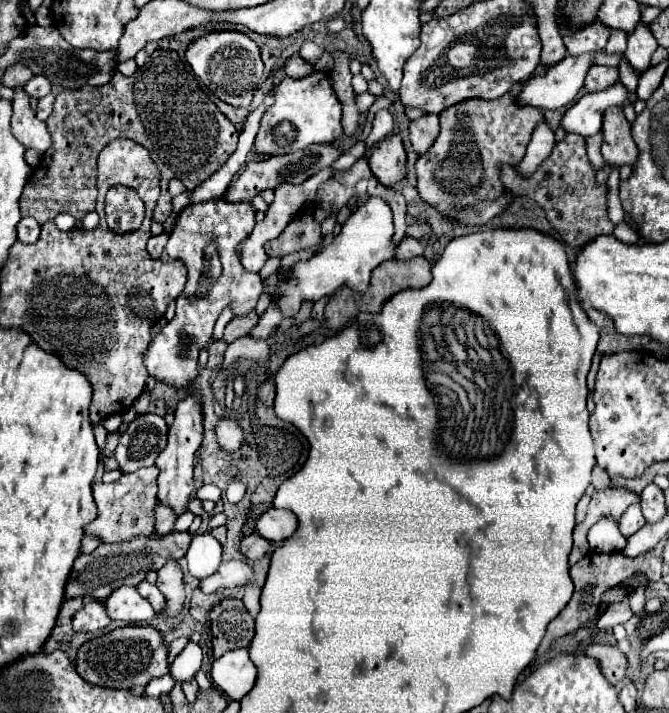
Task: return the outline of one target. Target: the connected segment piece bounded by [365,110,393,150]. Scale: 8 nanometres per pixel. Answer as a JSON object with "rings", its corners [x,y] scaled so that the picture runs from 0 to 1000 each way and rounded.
{"rings":[[[570,154],[561,160],[561,168],[558,168],[558,182],[555,188],[549,191],[546,202],[549,202],[549,210],[555,210],[564,199],[570,199],[581,185],[587,182],[587,165],[578,154]]]}

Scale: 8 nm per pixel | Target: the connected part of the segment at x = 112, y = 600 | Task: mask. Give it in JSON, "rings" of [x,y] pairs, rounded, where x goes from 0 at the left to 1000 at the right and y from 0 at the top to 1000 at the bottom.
{"rings":[[[181,822],[175,825],[160,842],[157,850],[163,856],[163,864],[169,870],[187,870],[187,872],[223,872],[232,864],[232,856],[226,847],[211,839],[205,825]]]}

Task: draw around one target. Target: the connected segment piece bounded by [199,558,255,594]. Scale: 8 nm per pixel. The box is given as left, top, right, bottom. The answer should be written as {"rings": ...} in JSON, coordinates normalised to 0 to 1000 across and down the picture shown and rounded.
{"rings":[[[369,783],[330,788],[327,799],[315,805],[312,811],[300,813],[300,827],[306,833],[318,833],[327,825],[351,825],[351,822],[369,822],[378,813],[378,794]]]}

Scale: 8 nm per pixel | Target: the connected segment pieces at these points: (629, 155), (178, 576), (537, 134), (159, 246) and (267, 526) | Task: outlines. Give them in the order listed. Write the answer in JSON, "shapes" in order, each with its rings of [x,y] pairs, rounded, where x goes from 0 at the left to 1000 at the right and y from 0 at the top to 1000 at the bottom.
{"shapes":[[[[928,151],[904,154],[901,165],[901,222],[913,233],[949,233],[955,222],[955,210],[943,191],[943,174],[931,163]]],[[[253,785],[241,799],[235,811],[235,825],[250,839],[250,853],[238,864],[265,864],[277,844],[277,827],[274,827],[274,802],[265,788]]],[[[812,168],[806,177],[800,177],[800,185],[797,185],[794,199],[788,205],[788,216],[773,236],[785,247],[797,244],[797,238],[818,222],[818,216],[827,210],[827,205],[830,205],[830,188],[827,188],[824,177]]],[[[247,325],[238,328],[238,331],[226,331],[223,339],[220,339],[220,353],[229,356],[232,362],[238,362],[241,353],[244,353],[244,348],[247,348],[247,342],[250,342],[250,328]]],[[[405,712],[384,729],[381,746],[411,763],[420,763],[429,755],[435,755],[438,746],[444,746],[444,738],[447,738],[447,732],[432,715]]]]}

